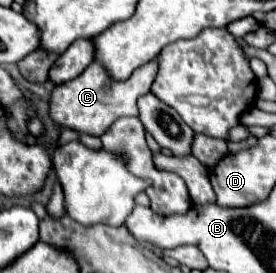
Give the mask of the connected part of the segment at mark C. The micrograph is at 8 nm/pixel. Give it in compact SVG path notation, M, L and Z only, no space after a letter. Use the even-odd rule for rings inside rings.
M91 62L89 68L75 80L59 84L49 96L49 116L61 128L71 128L79 134L101 136L121 116L137 116L137 98L147 94L157 72L157 62L147 62L141 70L135 70L125 82L111 82L99 62Z

